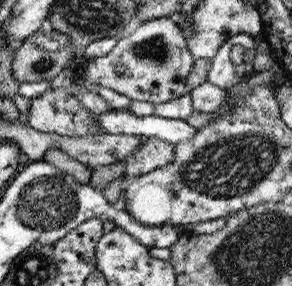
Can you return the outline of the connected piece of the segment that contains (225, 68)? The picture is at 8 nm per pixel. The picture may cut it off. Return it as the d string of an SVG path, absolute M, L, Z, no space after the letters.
M240 33L238 36L229 38L211 60L207 81L223 91L233 89L245 74L253 71L255 56L256 45L253 35Z

